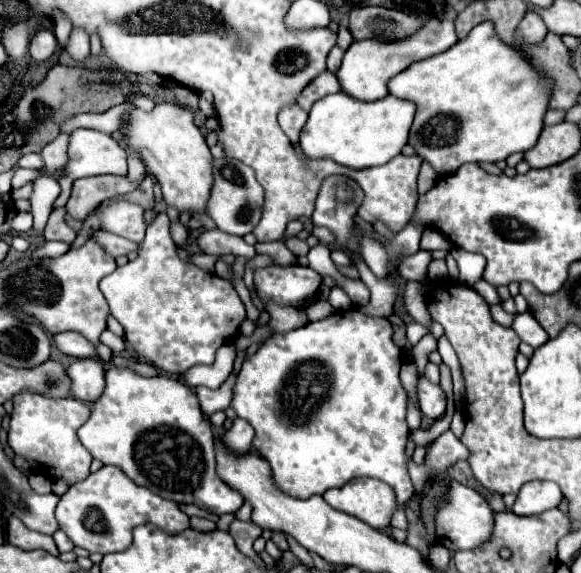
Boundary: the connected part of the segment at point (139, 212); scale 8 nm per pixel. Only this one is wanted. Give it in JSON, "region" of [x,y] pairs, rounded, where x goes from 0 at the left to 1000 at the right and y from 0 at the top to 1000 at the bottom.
{"region":[[[201,349],[188,360],[181,360],[170,370],[174,398],[184,405],[194,405],[201,412],[212,412],[225,422],[243,426],[250,415],[250,384],[246,384],[246,363],[225,353]]]}

